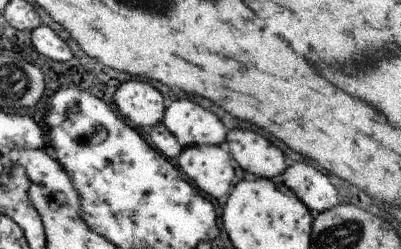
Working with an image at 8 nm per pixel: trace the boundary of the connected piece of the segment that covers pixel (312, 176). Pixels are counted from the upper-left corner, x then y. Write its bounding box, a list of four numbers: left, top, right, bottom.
[282,164,341,215]

